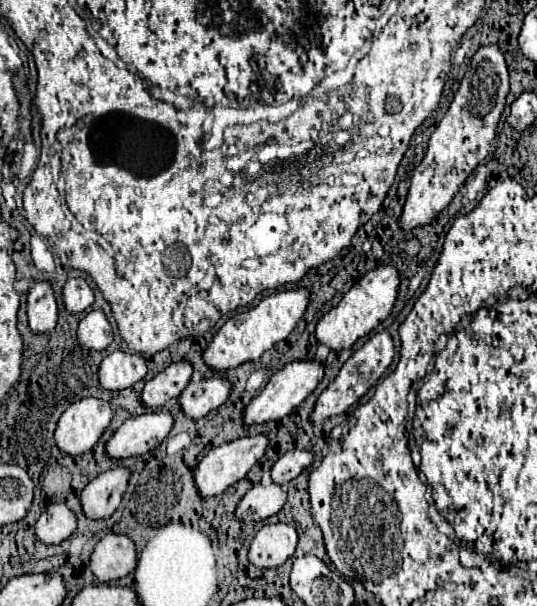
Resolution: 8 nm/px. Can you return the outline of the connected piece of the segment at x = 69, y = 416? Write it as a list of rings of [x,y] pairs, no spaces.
[[[82,398],[62,412],[54,430],[56,446],[64,454],[80,456],[92,450],[110,420],[112,408],[108,402],[98,398]]]

